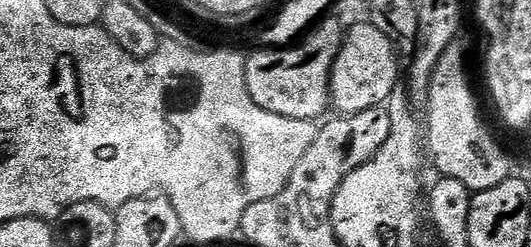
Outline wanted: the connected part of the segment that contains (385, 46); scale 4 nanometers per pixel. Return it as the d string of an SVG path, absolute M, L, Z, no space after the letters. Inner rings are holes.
M371 21L356 23L347 28L344 42L340 45L340 52L332 66L332 86L330 88L330 103L333 108L337 107L340 115L354 115L362 113L366 109L374 109L387 104L390 96L397 94L396 78L401 78L402 67L398 60L398 47L392 43L390 37L386 37L381 29L375 27Z

